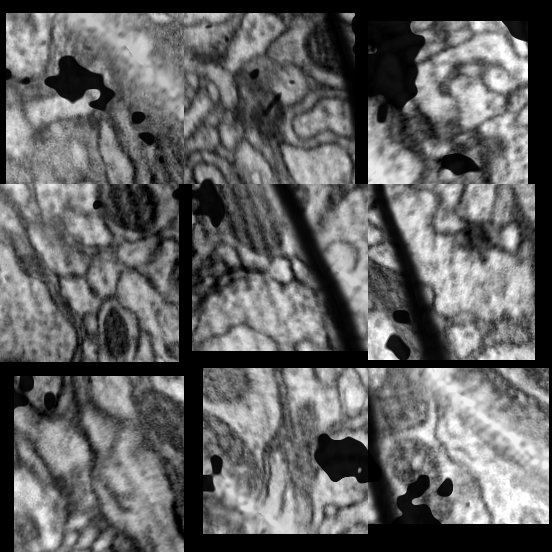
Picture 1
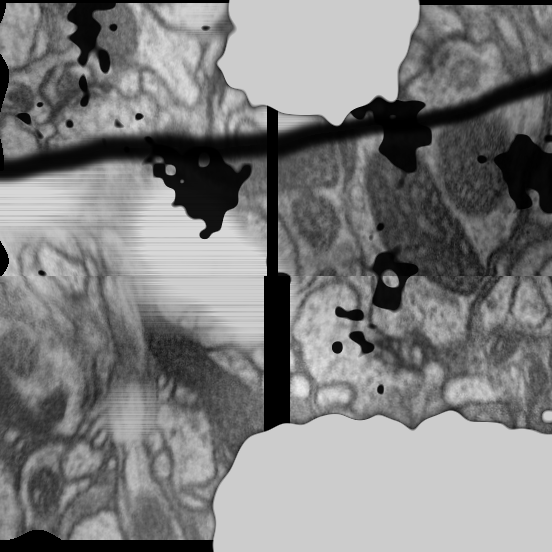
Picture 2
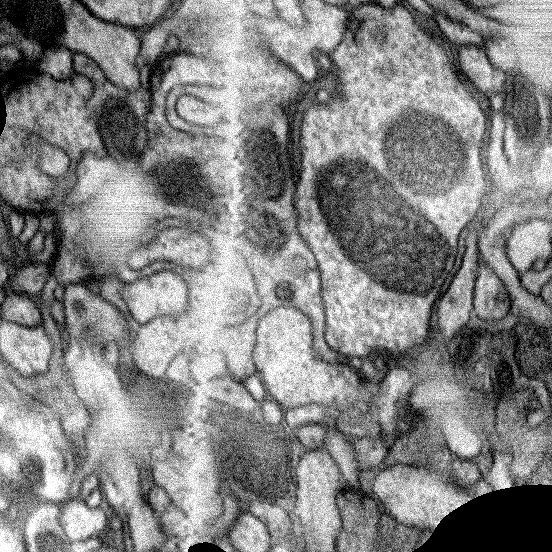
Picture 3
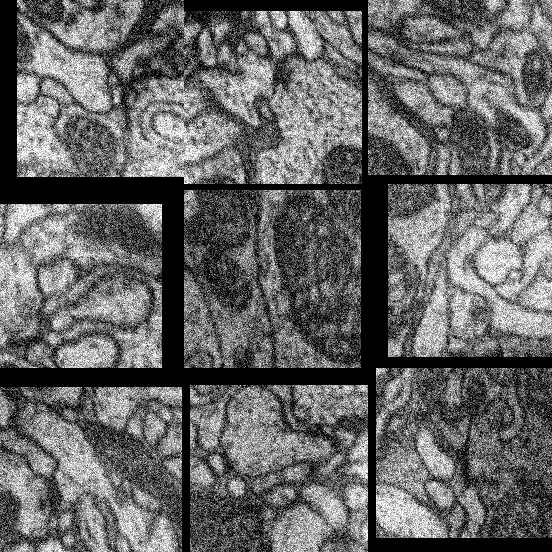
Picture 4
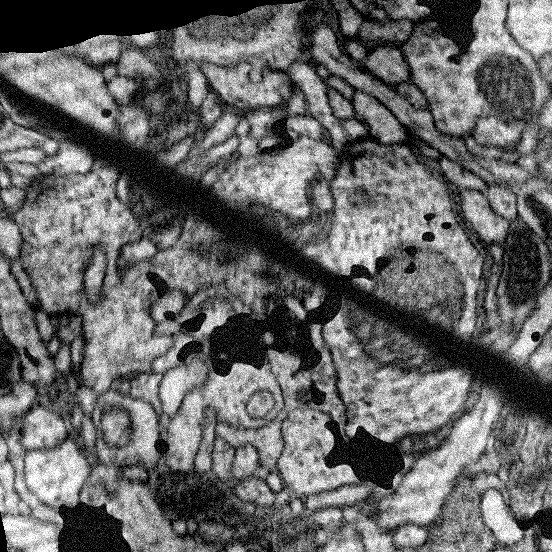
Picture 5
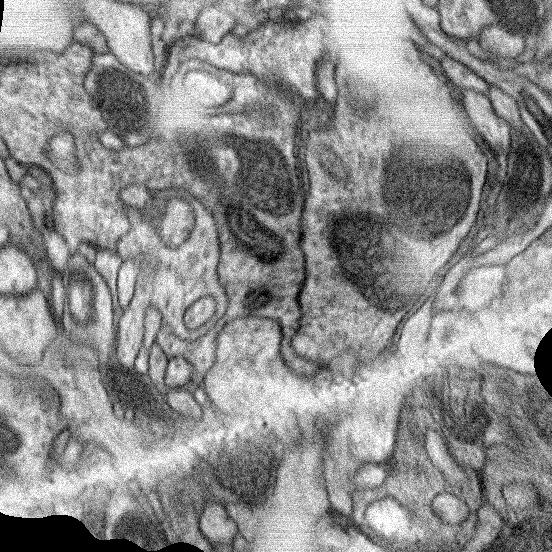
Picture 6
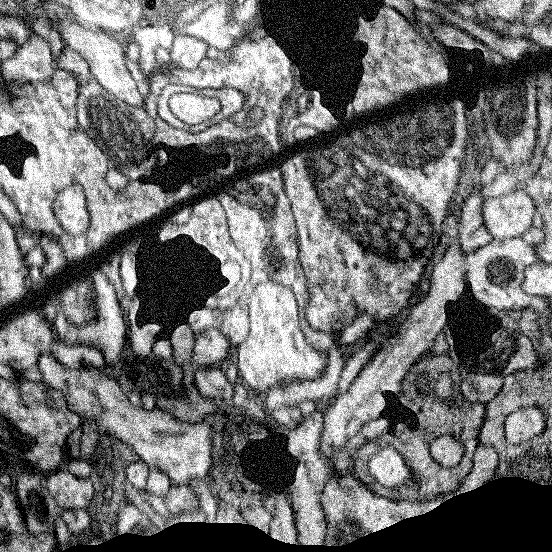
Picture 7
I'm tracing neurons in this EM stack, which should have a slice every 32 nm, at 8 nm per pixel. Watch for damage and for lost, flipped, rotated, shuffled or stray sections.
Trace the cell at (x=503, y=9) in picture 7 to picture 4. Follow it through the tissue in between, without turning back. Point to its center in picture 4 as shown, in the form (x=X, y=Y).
(x=424, y=30)

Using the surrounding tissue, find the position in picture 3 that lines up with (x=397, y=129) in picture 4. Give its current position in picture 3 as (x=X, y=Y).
(x=458, y=103)

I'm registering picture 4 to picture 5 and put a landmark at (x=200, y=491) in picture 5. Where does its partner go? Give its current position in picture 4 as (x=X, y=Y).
(x=133, y=451)

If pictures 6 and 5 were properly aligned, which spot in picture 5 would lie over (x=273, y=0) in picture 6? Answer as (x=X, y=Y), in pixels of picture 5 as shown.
(x=243, y=136)

